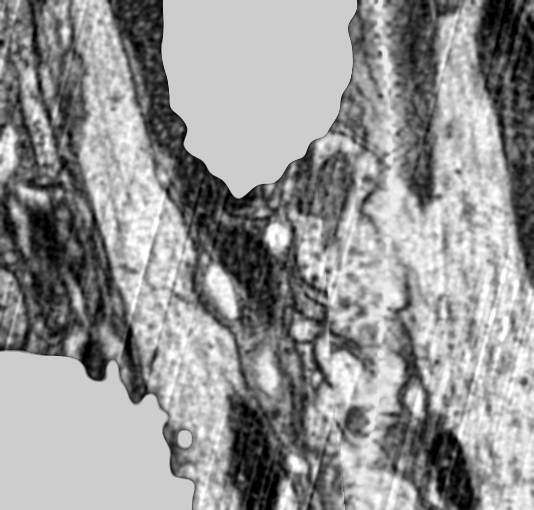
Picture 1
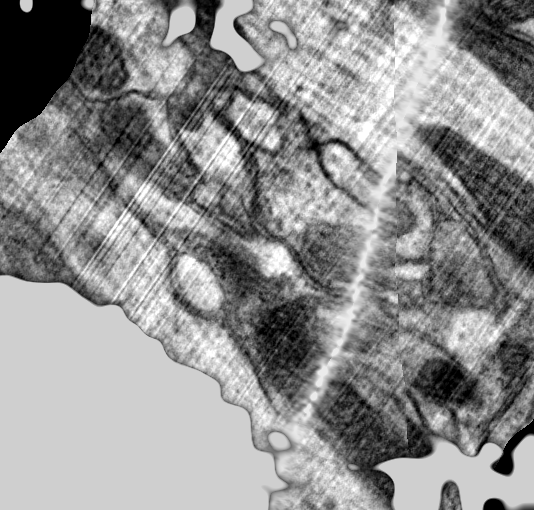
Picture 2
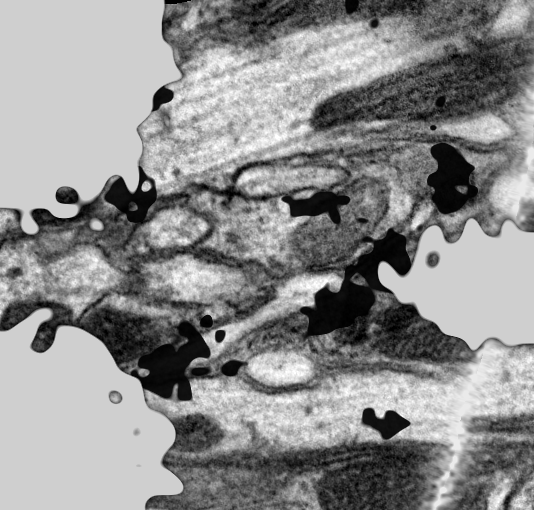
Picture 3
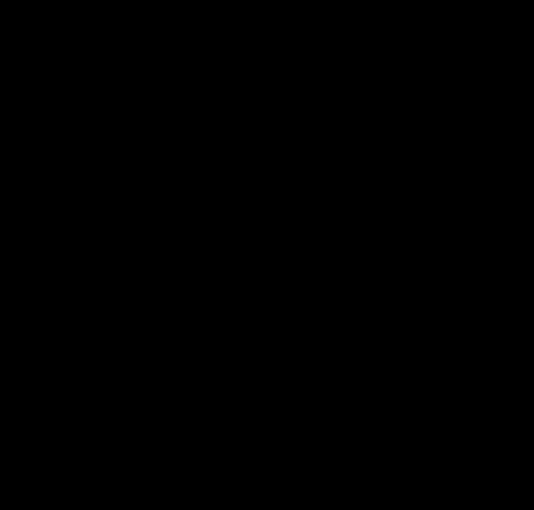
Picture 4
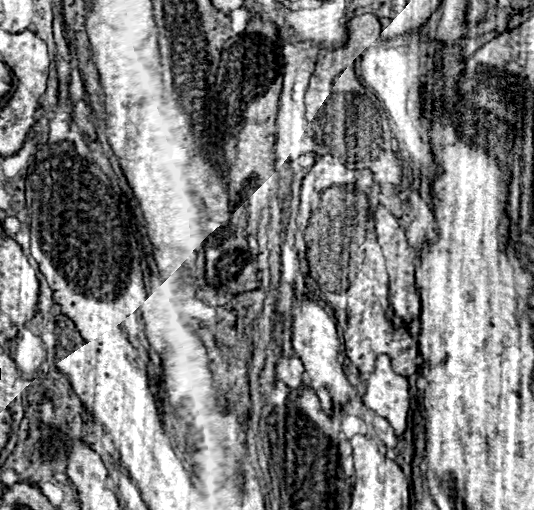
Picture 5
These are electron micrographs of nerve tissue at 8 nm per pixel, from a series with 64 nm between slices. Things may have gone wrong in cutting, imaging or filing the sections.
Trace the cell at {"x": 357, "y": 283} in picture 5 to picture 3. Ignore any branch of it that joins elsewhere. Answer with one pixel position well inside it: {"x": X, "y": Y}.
{"x": 254, "y": 231}

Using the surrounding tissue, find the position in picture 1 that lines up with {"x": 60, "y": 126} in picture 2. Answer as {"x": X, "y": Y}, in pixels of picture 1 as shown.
{"x": 277, "y": 491}

